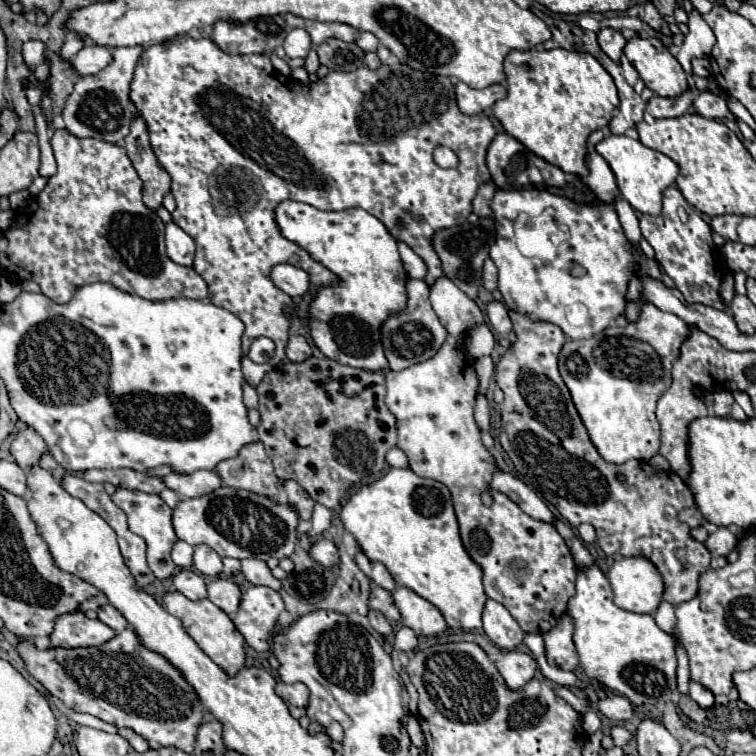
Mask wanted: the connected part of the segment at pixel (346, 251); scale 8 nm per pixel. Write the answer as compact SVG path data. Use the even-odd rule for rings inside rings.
M283 201L277 207L277 225L285 239L301 245L341 277L337 287L321 287L311 303L309 327L315 345L337 363L365 371L387 371L389 365L379 345L379 325L383 317L407 303L407 275L397 241L387 233L385 225L363 209L321 211L297 201Z

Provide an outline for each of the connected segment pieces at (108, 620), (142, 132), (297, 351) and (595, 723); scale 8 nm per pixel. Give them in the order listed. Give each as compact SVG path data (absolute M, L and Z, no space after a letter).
M101 605L99 609L97 609L97 615L99 615L99 621L103 621L105 625L109 625L113 631L123 631L125 627L127 627L127 621L125 621L125 617L113 607L113 605Z
M135 115L135 125L131 125L131 133L125 137L123 145L139 179L143 181L143 203L149 209L157 209L163 203L163 195L171 189L171 177L159 169L159 163L151 153L147 127L139 115Z
M291 335L285 353L287 353L287 359L301 363L311 357L311 345L307 343L307 339L303 335Z
M591 709L583 715L583 729L585 729L589 735L593 735L597 729L601 729L601 719L599 719Z

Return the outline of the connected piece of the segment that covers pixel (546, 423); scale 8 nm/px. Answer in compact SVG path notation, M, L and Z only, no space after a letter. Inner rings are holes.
M515 315L511 321L517 343L499 359L495 367L495 379L505 393L505 403L501 405L501 445L511 457L519 475L525 477L537 491L541 491L543 499L549 501L557 509L557 513L565 517L573 527L591 523L597 531L597 543L607 555L617 553L623 557L647 557L659 569L665 581L665 601L673 605L689 601L691 597L695 597L699 575L709 567L711 559L707 547L695 541L689 533L693 527L699 527L703 523L703 515L697 511L691 489L687 487L687 483L683 485L679 475L671 471L651 471L651 467L647 471L641 461L627 461L623 465L607 463L591 443L587 429L571 401L571 395L567 395L567 385L563 383L557 369L557 357L561 347L565 345L565 333L553 323L537 323L523 315ZM617 475L623 475L625 481L619 481Z

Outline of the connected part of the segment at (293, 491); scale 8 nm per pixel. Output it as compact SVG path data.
M285 481L283 489L287 493L289 505L299 513L299 519L311 519L315 501L311 501L309 493L299 483L295 483L295 481Z

